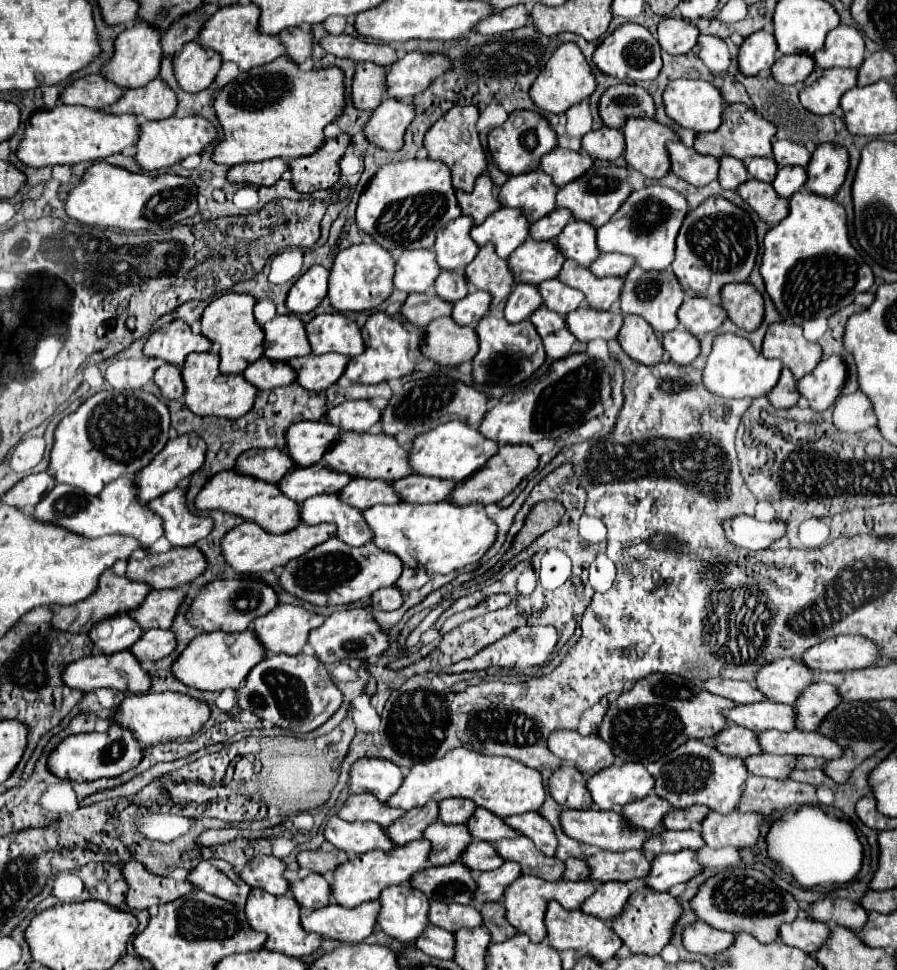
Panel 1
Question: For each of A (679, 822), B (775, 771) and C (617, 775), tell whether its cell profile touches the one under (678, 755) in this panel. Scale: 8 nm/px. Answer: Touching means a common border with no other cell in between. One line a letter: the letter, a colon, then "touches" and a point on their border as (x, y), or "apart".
A: touches (691, 805)
B: touches (745, 767)
C: touches (651, 776)

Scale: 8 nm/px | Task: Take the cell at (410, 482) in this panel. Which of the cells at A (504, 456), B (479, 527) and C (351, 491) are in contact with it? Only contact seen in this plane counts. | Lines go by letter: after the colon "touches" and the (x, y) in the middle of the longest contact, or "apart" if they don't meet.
A: touches (453, 490)
B: touches (425, 503)
C: touches (397, 491)

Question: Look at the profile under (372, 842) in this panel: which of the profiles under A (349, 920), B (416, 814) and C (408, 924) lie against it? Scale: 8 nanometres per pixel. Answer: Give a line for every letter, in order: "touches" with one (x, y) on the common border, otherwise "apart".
A: apart
B: touches (388, 838)
C: apart

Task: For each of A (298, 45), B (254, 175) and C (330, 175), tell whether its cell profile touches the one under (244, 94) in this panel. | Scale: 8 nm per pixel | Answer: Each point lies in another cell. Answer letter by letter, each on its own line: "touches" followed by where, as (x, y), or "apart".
A: touches (291, 60)
B: touches (259, 161)
C: touches (306, 154)

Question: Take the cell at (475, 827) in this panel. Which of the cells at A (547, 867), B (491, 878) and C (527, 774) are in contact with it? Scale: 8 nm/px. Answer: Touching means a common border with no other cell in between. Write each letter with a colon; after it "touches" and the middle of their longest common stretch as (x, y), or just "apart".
A: touches (506, 837)
B: apart
C: touches (491, 812)

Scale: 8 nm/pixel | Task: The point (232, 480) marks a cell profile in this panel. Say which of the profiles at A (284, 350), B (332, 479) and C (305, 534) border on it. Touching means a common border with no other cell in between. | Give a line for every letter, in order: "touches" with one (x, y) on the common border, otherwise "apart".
A: apart
B: touches (287, 496)
C: touches (271, 532)

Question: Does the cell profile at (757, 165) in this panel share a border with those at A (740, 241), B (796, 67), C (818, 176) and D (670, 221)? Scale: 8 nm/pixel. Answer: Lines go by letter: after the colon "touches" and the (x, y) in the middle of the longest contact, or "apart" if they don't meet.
A: apart
B: apart
C: apart
D: apart

